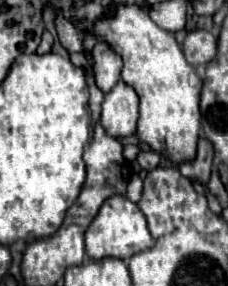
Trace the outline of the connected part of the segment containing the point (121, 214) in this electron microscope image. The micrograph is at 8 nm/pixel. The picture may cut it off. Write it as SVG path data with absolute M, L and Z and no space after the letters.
M110 196L102 204L98 216L94 218L94 222L86 230L84 240L86 240L86 254L94 260L102 260L102 258L128 260L134 254L154 246L154 240L152 240L150 230L148 230L146 216L140 212L138 204L130 202L126 196Z

